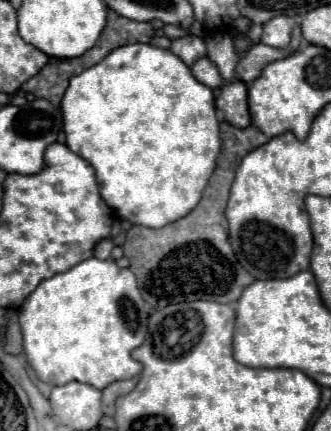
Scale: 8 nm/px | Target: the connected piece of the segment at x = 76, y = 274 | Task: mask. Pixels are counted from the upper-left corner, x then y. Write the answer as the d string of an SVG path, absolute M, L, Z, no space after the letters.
M95 256L79 262L67 272L43 280L37 290L27 296L19 310L25 356L37 378L53 386L77 380L83 384L91 384L97 390L107 388L111 382L127 380L141 374L143 366L131 358L131 350L143 344L147 334L147 318L149 310L139 294L133 272L129 268L119 268L113 260L99 260Z

